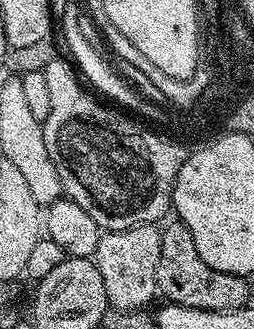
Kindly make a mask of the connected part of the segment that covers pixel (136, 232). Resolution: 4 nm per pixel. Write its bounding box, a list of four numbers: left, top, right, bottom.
[95,224,161,310]

